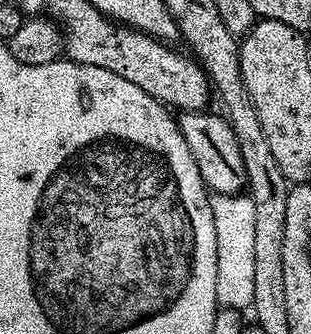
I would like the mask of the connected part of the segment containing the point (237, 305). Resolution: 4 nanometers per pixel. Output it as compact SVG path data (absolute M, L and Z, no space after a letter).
M243 192L215 194L211 207L217 228L217 300L220 307L243 312L253 300L253 200Z

